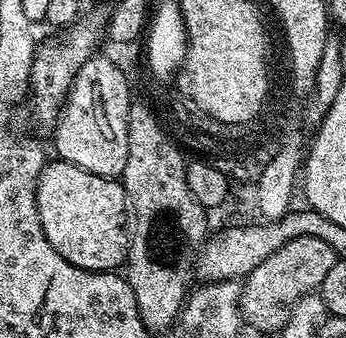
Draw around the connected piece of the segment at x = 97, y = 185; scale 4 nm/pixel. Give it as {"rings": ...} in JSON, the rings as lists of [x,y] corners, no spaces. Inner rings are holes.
{"rings":[[[48,160],[37,183],[37,215],[41,215],[45,239],[49,239],[49,243],[53,243],[53,251],[69,259],[69,263],[82,269],[115,271],[126,262],[127,251],[131,247],[129,206],[127,193],[118,180],[93,175],[68,161]]]}

